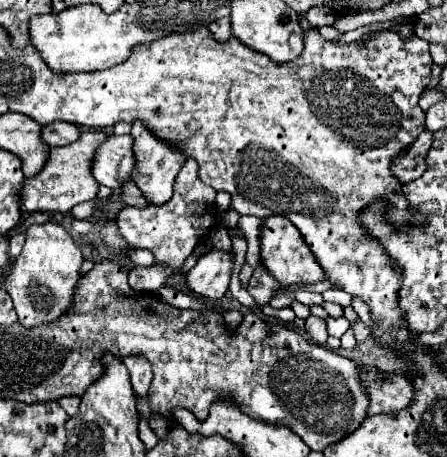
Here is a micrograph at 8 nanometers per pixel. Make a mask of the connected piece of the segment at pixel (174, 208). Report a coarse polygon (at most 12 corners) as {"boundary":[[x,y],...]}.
{"boundary":[[186,159],[170,203],[124,207],[122,237],[154,253],[128,285],[156,291],[208,237],[216,191]]}

